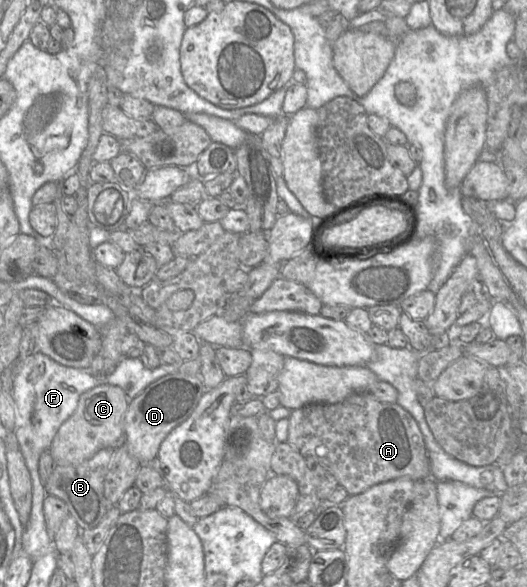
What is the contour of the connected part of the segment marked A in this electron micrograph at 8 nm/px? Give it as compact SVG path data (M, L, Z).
M369 392L352 394L335 404L314 403L293 410L289 417L287 443L295 447L304 458L316 459L333 474L349 496L401 477L412 480L431 478L425 441L416 420L397 402L380 402Z

